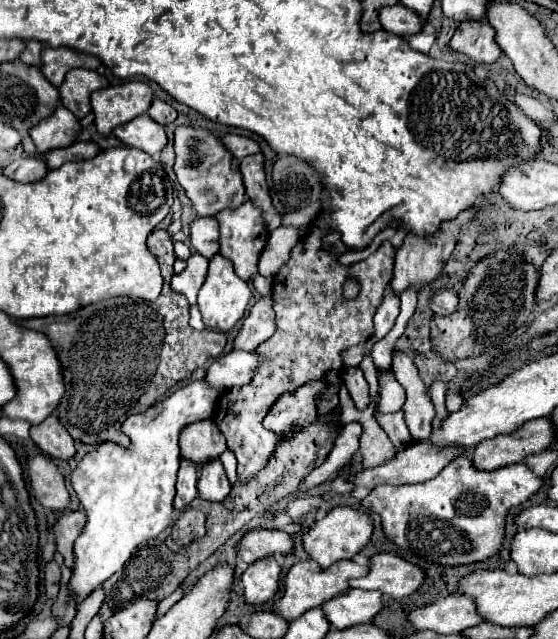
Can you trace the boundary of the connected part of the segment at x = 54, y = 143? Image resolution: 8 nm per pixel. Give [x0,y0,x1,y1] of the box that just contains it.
[29,106,83,152]

